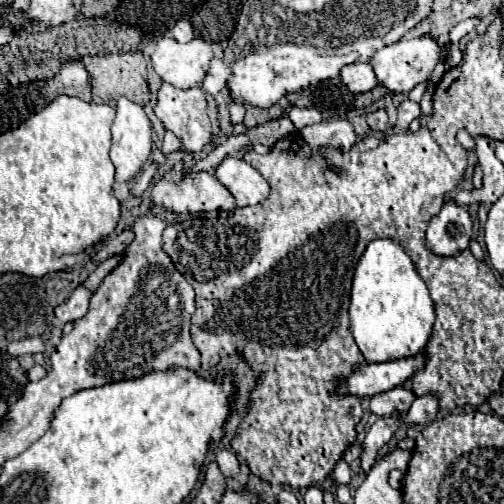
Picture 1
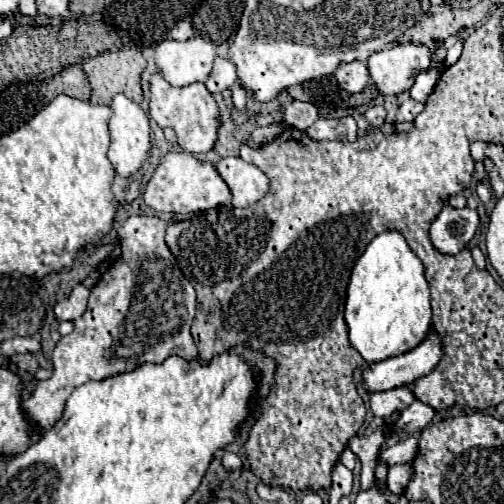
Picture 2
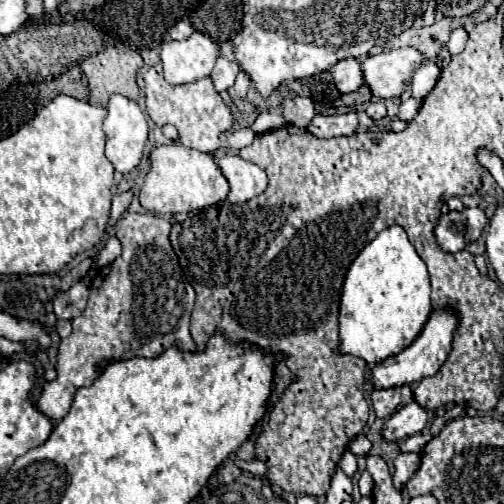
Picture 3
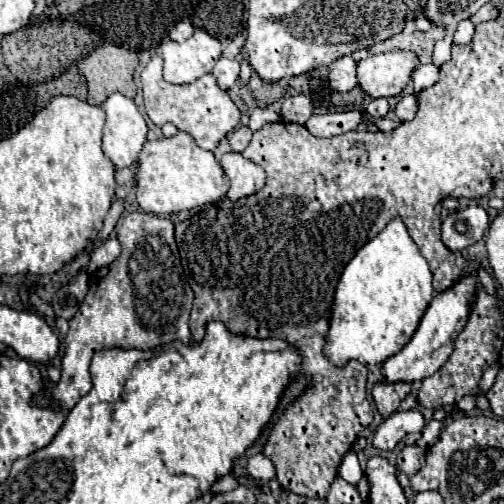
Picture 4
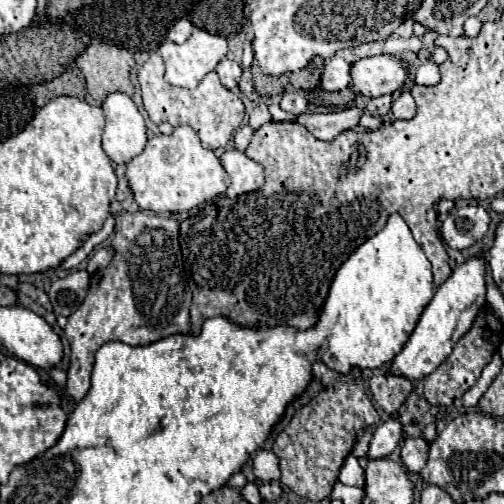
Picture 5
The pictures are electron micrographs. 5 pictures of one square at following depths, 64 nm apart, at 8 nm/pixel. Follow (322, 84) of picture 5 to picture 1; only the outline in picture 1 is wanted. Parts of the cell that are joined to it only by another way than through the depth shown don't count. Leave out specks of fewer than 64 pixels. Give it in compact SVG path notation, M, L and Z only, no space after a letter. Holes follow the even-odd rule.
M354 62L348 64L340 70L340 80L344 86L348 86L350 92L360 94L360 92L368 92L374 86L378 86L378 80L374 76L374 70L370 64L362 64L362 62Z

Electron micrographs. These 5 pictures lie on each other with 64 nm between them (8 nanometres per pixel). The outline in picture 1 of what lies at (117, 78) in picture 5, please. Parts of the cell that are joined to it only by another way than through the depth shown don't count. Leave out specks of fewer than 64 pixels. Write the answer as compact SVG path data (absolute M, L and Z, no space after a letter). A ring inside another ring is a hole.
M118 52L118 54L106 54L106 56L94 56L94 58L84 58L82 60L88 74L90 74L90 84L92 84L92 102L96 104L110 104L118 96L126 96L128 100L144 106L150 96L148 96L148 86L146 86L146 60L142 52Z

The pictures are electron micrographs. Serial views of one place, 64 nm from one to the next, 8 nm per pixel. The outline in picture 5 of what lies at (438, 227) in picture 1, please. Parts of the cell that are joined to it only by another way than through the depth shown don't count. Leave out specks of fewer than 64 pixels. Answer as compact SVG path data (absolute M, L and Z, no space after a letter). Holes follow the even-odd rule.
M468 204L448 214L448 218L442 224L442 238L450 248L464 250L480 242L488 232L488 226L488 212L478 204Z

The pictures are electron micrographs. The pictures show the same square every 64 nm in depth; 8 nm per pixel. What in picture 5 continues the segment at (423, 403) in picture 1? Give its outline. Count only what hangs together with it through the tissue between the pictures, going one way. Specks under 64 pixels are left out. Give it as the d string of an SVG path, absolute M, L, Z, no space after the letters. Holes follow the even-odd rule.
M388 420L380 424L374 430L374 436L370 440L370 450L368 450L368 460L382 460L392 454L396 444L402 438L402 424L398 420Z

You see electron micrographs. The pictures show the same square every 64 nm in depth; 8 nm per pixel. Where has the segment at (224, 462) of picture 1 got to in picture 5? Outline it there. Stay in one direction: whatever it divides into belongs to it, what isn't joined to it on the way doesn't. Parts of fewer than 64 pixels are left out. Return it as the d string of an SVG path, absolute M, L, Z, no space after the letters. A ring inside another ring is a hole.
M260 450L254 458L254 474L262 482L280 480L280 458L272 450Z

